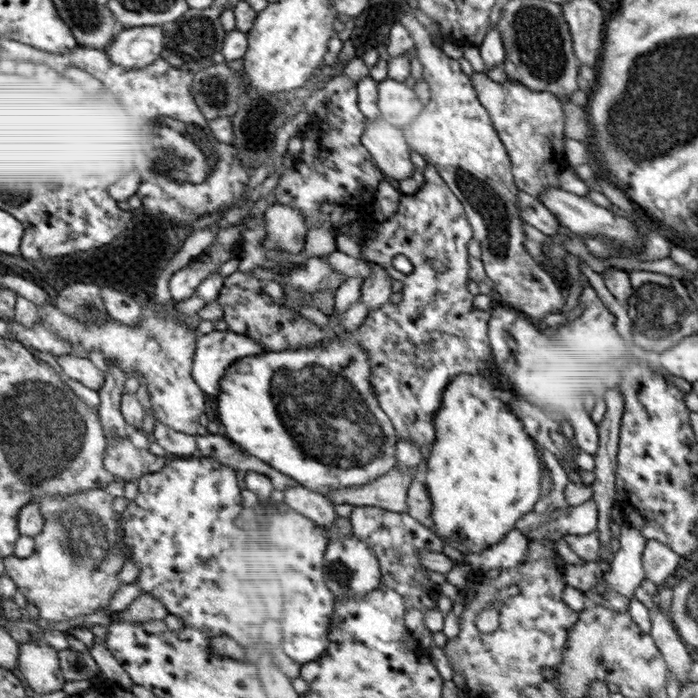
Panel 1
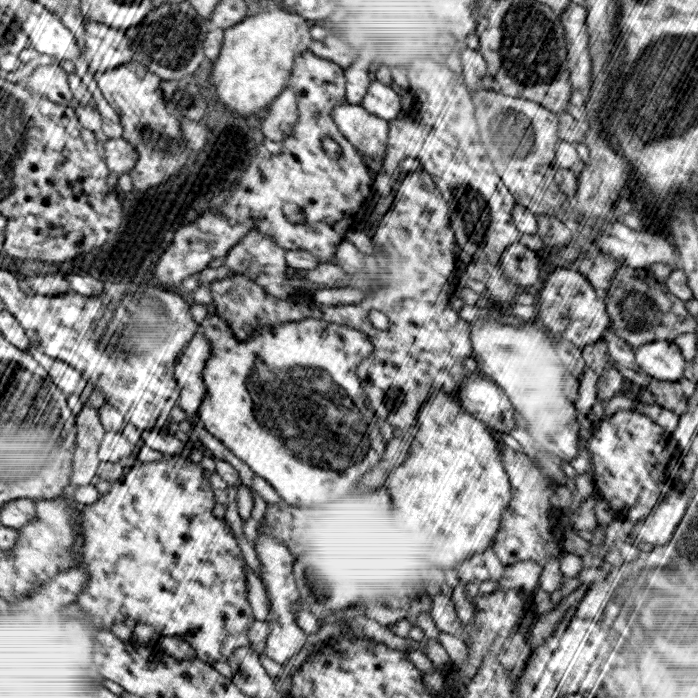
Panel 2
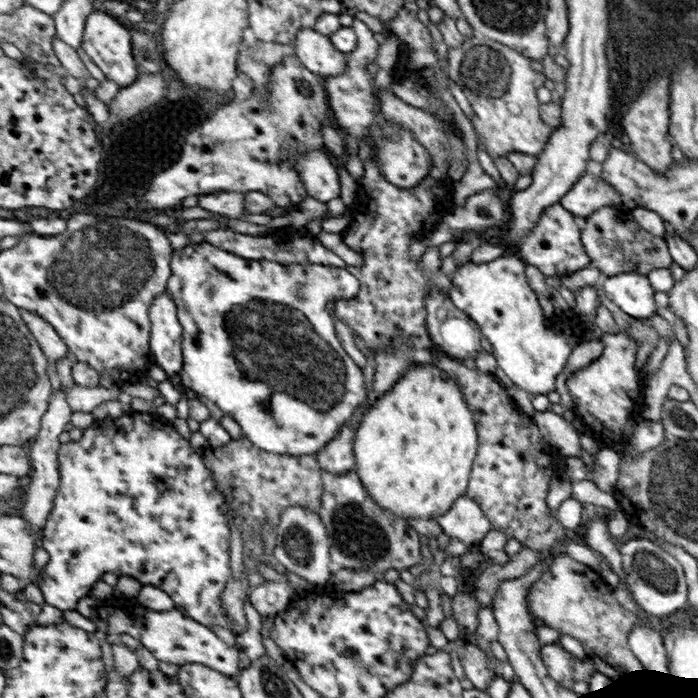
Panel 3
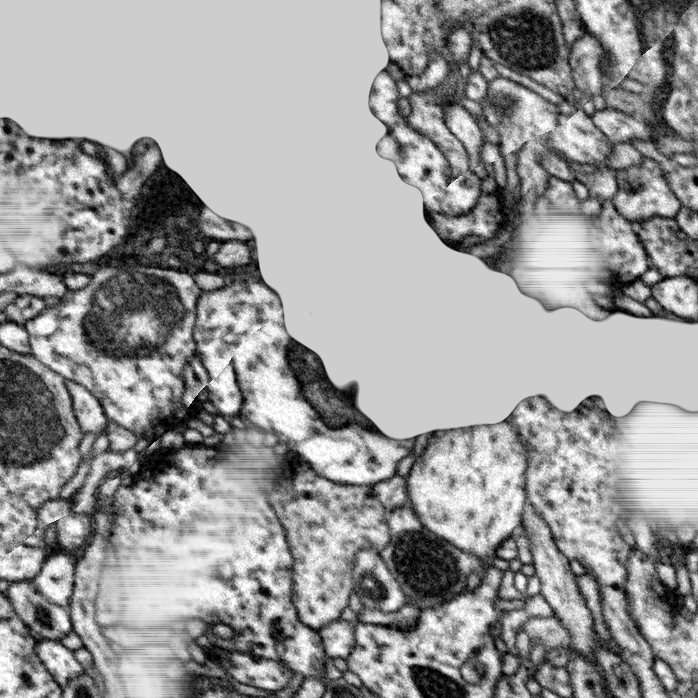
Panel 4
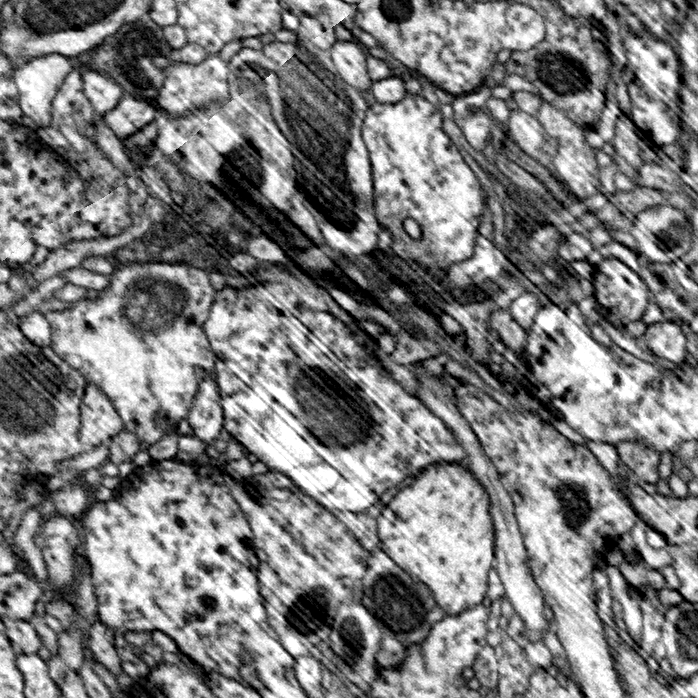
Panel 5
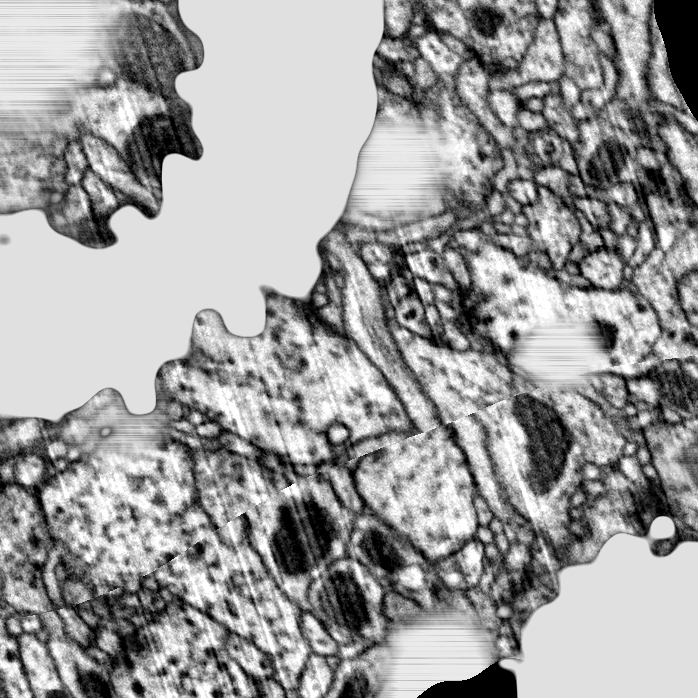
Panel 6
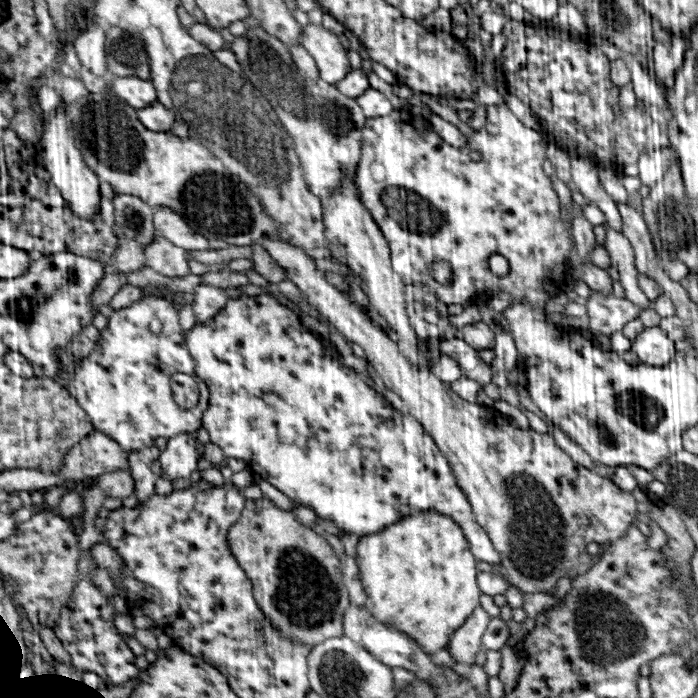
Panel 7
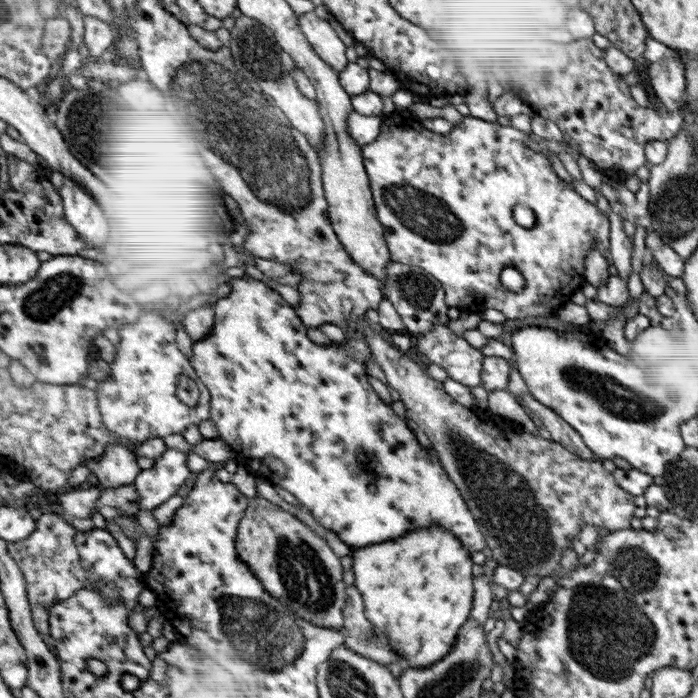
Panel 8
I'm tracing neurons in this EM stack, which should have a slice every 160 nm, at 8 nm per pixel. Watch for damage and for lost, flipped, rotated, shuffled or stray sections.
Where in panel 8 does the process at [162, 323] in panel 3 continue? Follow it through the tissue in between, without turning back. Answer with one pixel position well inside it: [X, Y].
[157, 486]

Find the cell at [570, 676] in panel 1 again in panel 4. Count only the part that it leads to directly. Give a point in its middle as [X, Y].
[697, 652]

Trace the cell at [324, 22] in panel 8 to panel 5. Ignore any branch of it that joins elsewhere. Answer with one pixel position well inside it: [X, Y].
[352, 62]

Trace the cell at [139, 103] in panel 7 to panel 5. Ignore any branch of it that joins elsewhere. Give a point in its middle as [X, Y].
[105, 94]

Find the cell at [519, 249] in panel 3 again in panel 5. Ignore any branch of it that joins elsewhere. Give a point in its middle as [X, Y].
[617, 290]

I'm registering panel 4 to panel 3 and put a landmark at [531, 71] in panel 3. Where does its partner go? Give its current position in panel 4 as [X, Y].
[547, 99]

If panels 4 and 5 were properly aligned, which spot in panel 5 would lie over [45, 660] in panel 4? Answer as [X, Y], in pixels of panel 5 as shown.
[12, 663]

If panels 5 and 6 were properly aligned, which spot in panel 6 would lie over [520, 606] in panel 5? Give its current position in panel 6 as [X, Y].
[506, 536]

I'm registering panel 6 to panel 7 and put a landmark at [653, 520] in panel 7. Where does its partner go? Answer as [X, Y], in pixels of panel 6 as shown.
[646, 427]

